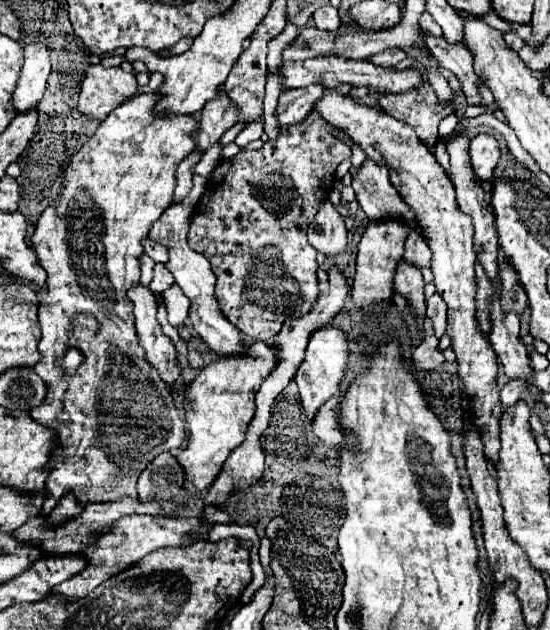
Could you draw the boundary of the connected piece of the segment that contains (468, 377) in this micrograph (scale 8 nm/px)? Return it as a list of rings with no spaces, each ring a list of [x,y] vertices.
[[[329,90],[317,104],[315,110],[323,114],[327,122],[335,128],[347,132],[353,142],[357,142],[369,158],[375,162],[383,162],[391,170],[391,184],[401,194],[403,202],[415,214],[417,226],[427,238],[427,244],[433,252],[431,270],[435,276],[435,286],[445,304],[449,306],[447,314],[447,332],[451,336],[451,348],[457,354],[457,374],[463,380],[463,396],[471,400],[471,416],[473,424],[481,432],[485,444],[487,460],[495,462],[495,454],[499,454],[499,388],[497,388],[497,354],[487,340],[485,332],[477,320],[475,294],[477,294],[477,278],[475,278],[475,252],[473,252],[473,234],[471,234],[471,218],[463,214],[455,202],[455,188],[435,154],[419,142],[417,134],[405,122],[395,120],[385,112],[377,112],[365,104],[359,104],[351,96],[341,96]]]

